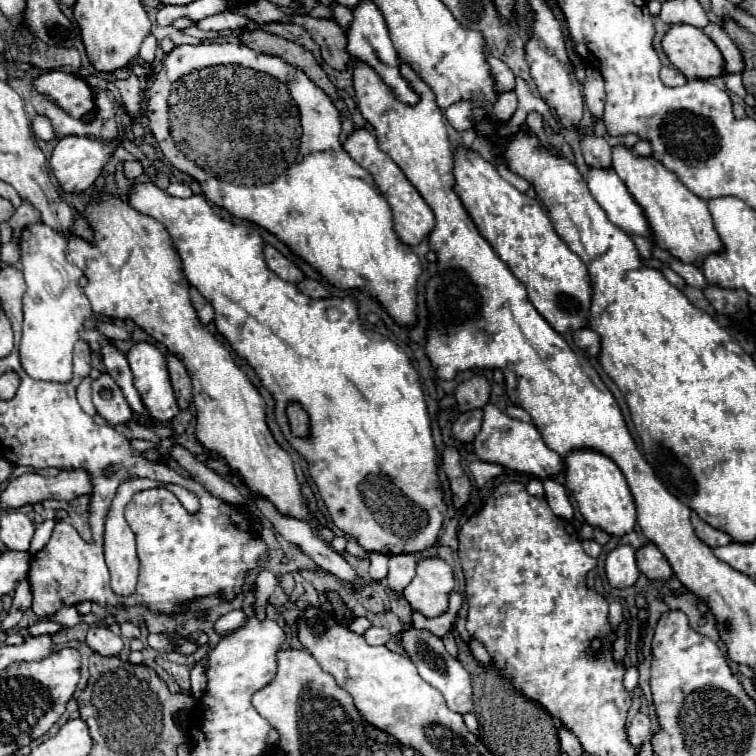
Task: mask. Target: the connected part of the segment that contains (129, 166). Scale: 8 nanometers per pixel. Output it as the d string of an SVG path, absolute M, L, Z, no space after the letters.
M131 160L131 162L125 162L125 176L131 178L131 180L137 180L141 174L143 174L143 164L139 160Z

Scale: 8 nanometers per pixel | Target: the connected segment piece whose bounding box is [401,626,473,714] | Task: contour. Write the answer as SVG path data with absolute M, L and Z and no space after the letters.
M415 626L403 630L403 636L401 636L401 644L405 648L405 652L409 654L409 658L413 660L413 664L417 666L419 670L419 676L429 682L431 686L435 686L437 690L441 690L441 694L445 696L447 700L447 706L459 714L465 714L465 712L471 712L473 710L473 700L471 700L471 676L469 672L463 668L463 664L453 658L445 646L443 646L443 640L439 636L435 636L433 632L429 630L419 630Z

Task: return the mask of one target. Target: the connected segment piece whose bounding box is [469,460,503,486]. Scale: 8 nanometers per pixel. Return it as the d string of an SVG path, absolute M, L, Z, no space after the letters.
M479 460L471 462L469 470L471 470L471 474L479 486L483 486L487 480L491 480L493 476L503 472L503 468L499 464L489 464L489 462L479 462Z

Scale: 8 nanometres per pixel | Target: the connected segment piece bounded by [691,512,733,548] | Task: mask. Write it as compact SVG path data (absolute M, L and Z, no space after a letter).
M693 512L691 514L691 522L693 522L693 528L695 528L695 534L699 536L699 540L703 540L707 546L711 548L717 548L717 546L723 546L723 544L731 544L733 538L713 526L709 526L707 522L699 520L699 516Z

